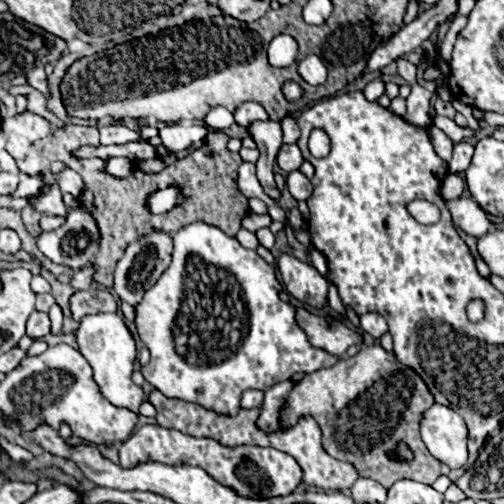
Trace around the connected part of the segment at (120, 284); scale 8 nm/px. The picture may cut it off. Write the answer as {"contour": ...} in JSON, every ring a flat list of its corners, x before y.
{"contour":[[163,232,147,234,147,236,143,236,143,240,129,244,127,252,117,262,117,268,115,268,115,286,113,288,119,294,119,298,131,306,137,306,141,302,143,294,161,278,161,274,171,264,171,252,173,252,173,240,169,234,163,234]]}

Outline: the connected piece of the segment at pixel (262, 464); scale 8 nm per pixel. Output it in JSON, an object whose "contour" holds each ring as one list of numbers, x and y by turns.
{"contour":[[143,426,131,438,127,438,119,448,123,448,123,464,135,468,141,462,163,462,163,464,189,464,203,468,213,480,235,490,243,498,275,498,291,494,301,482,301,468,295,464,293,456,279,452,275,448,261,446,239,446,223,448,219,442,209,438,185,436,179,430,167,430,161,426]]}

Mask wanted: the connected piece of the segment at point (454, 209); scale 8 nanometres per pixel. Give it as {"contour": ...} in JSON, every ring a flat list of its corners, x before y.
{"contour":[[457,198,457,200,447,200,447,208,453,216,453,222,457,228,461,228,469,236,483,236,489,230,489,220,487,212,475,204,473,198]]}

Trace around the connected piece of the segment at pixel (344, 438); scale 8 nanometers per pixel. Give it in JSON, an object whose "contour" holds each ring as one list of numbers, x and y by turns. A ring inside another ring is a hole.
{"contour":[[379,344,373,346,363,346,355,356,351,358,341,358,337,360,335,366,331,368,321,368,319,372,307,374,305,380,299,380,291,392,291,396,287,398,283,410,281,410,281,428,291,428,297,424,299,418,303,416,313,416,321,428,321,446,323,450,343,462,349,462,357,468,357,472,365,478,373,478,379,484,383,484,385,488,391,488,391,484,395,484,401,478,409,478,415,482,423,482,423,484,433,484,439,476,441,476,441,462,435,460,423,440,419,438,419,420,421,414,433,404,433,396,427,390,427,386,423,384,423,380,419,380,419,376,415,372,411,372,411,368,399,364,399,360,385,352],[395,442,407,442,409,448,415,454,413,462,401,462,401,460,391,460,387,456,387,452,393,450]]}

